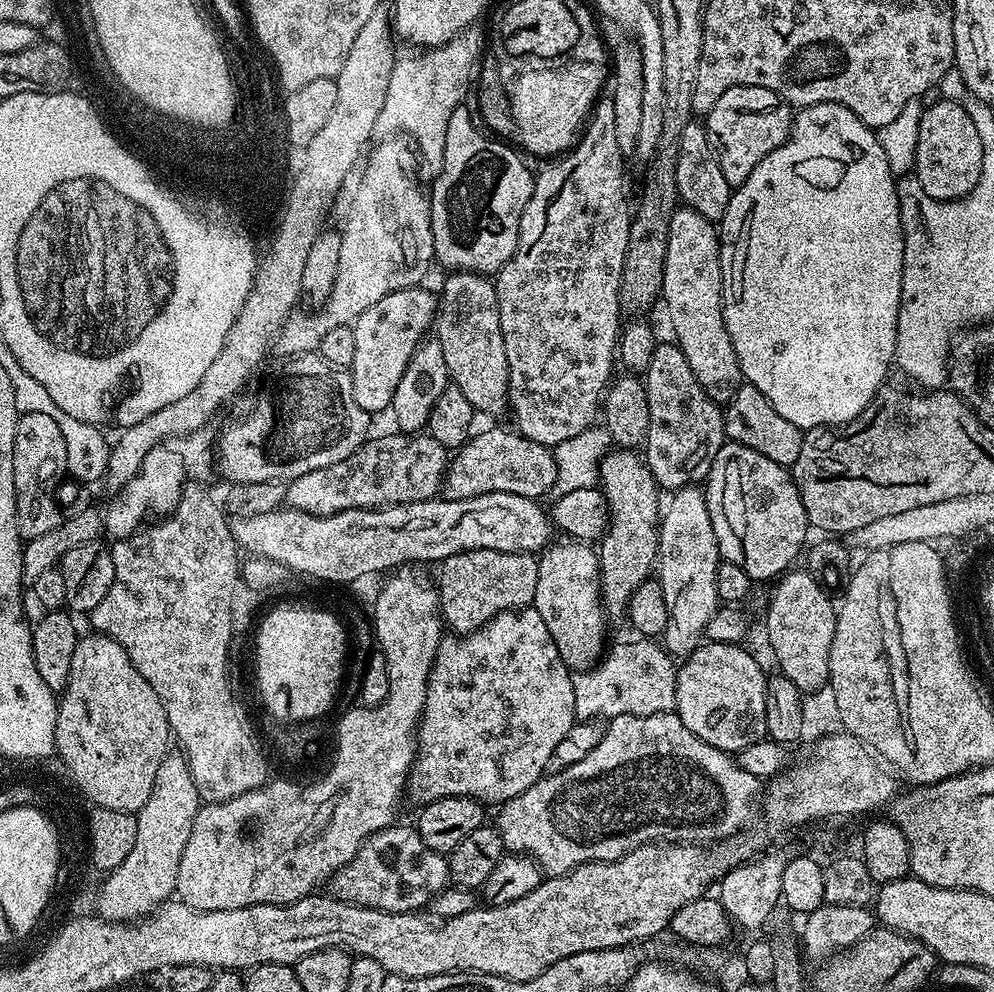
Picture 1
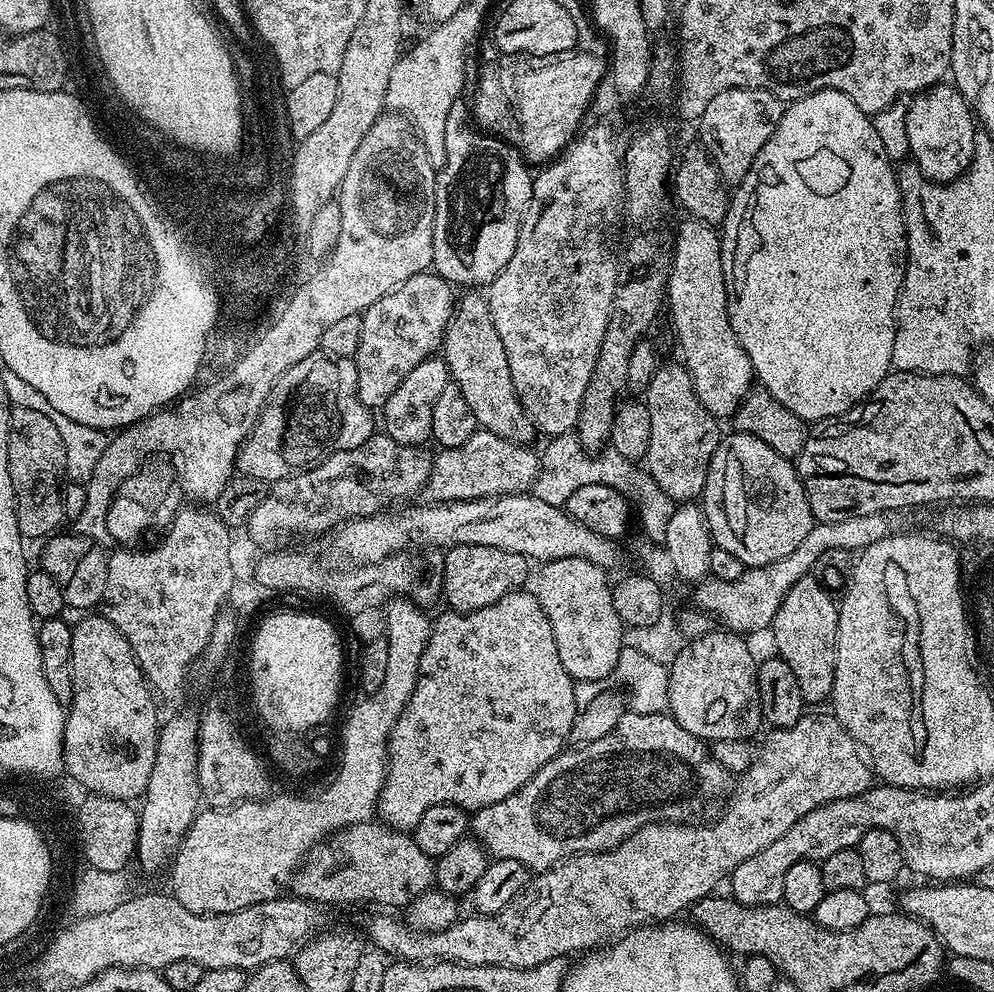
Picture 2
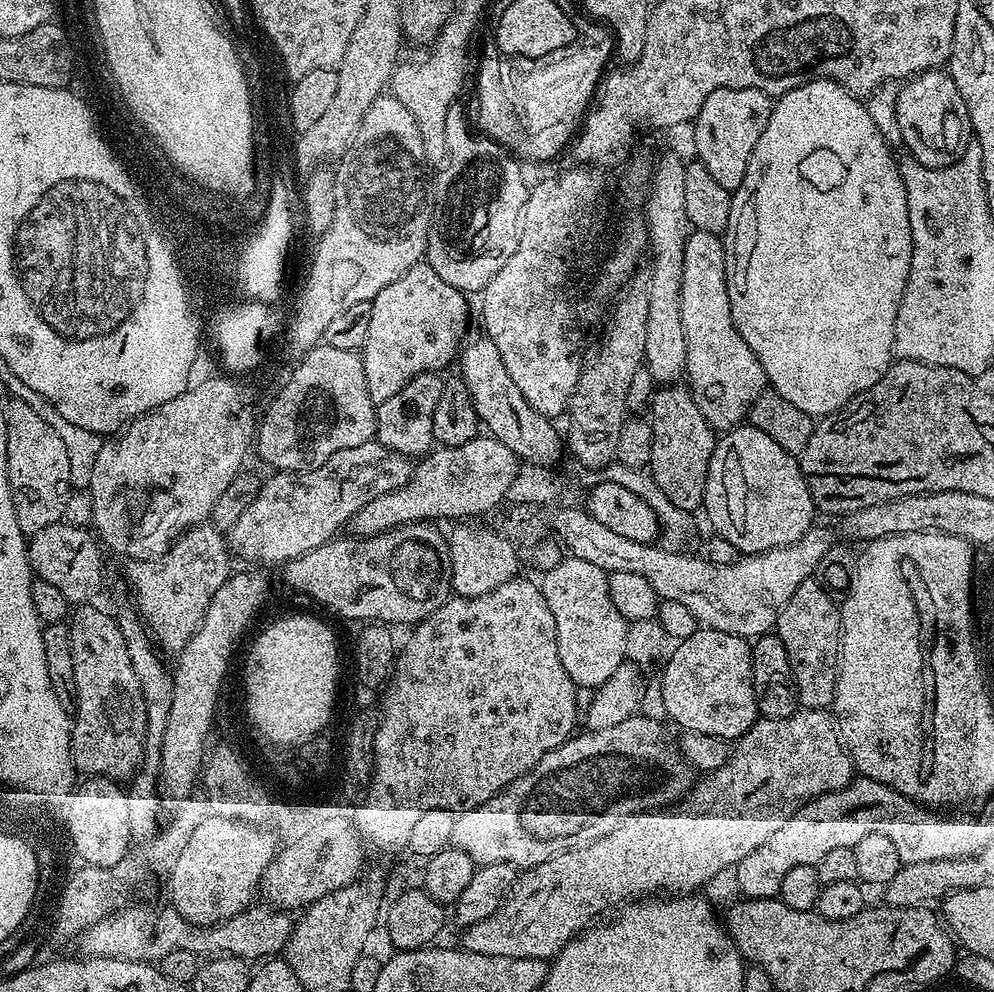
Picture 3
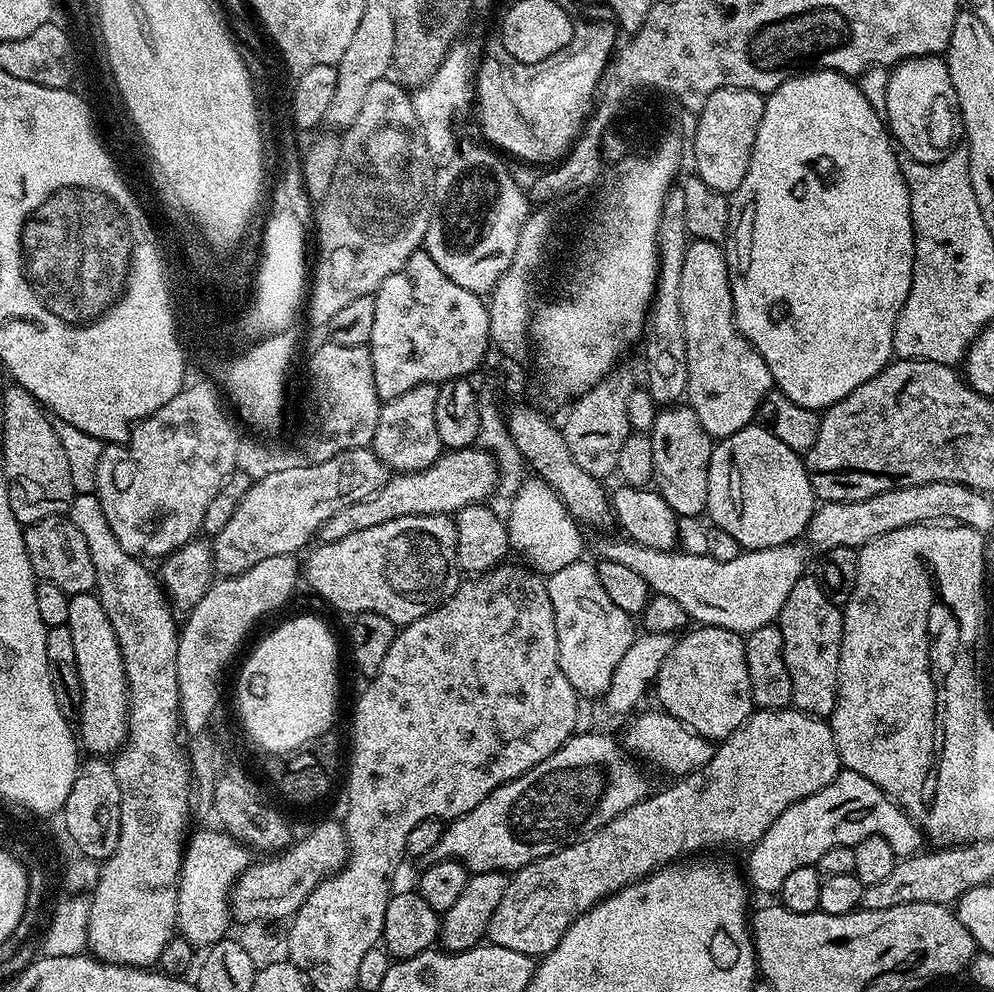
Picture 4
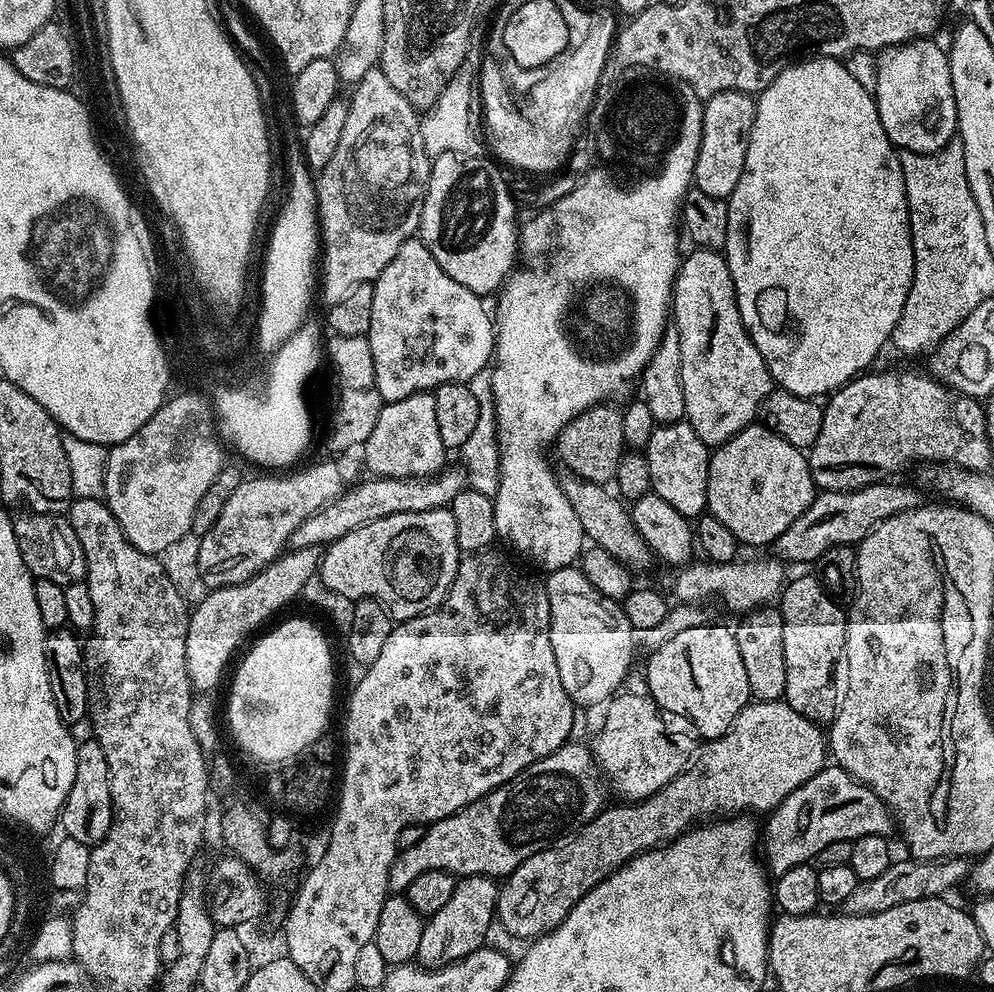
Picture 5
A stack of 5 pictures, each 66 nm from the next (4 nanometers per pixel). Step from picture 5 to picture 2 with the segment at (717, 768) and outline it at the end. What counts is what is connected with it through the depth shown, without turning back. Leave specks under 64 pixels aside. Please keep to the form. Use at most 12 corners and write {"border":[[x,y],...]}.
{"border":[[835,715],[769,731],[717,824],[648,824],[400,962],[533,968],[668,922],[874,772]]}

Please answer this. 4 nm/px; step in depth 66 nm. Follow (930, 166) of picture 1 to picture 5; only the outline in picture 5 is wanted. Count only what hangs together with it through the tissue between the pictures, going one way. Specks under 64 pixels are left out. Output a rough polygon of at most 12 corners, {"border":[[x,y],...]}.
{"border":[[932,38],[876,56],[878,118],[897,149],[957,135],[948,53]]}

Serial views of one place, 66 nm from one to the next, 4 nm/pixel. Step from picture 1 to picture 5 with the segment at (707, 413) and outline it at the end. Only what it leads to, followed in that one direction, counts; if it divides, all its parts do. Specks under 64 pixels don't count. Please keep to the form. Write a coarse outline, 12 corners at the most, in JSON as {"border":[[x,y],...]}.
{"border":[[687,419],[661,424],[642,455],[651,491],[705,515],[709,445]]}

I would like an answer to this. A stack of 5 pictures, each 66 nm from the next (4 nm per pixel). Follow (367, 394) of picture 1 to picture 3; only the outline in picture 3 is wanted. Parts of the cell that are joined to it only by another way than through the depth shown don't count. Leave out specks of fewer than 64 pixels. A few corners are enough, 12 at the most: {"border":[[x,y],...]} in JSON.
{"border":[[427,262],[371,300],[378,405],[465,343],[468,300]]}

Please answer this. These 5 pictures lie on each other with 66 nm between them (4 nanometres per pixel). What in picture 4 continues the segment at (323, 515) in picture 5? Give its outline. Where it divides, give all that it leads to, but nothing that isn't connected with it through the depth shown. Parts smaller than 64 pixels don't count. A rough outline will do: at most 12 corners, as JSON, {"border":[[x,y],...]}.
{"border":[[479,446],[396,472],[320,527],[325,544],[407,516],[452,516],[496,492]]}

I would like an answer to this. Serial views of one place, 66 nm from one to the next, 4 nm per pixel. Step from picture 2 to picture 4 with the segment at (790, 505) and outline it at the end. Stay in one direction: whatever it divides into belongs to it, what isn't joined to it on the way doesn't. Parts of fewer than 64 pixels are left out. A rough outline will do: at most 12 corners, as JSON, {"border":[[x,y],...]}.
{"border":[[753,422],[713,447],[706,516],[741,549],[799,541],[801,453]]}

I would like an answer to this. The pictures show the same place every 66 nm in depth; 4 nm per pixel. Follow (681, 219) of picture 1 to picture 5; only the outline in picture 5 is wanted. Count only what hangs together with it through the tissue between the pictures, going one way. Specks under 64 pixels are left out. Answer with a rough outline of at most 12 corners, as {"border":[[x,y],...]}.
{"border":[[719,251],[680,261],[684,415],[709,446],[757,419],[774,381]]}

